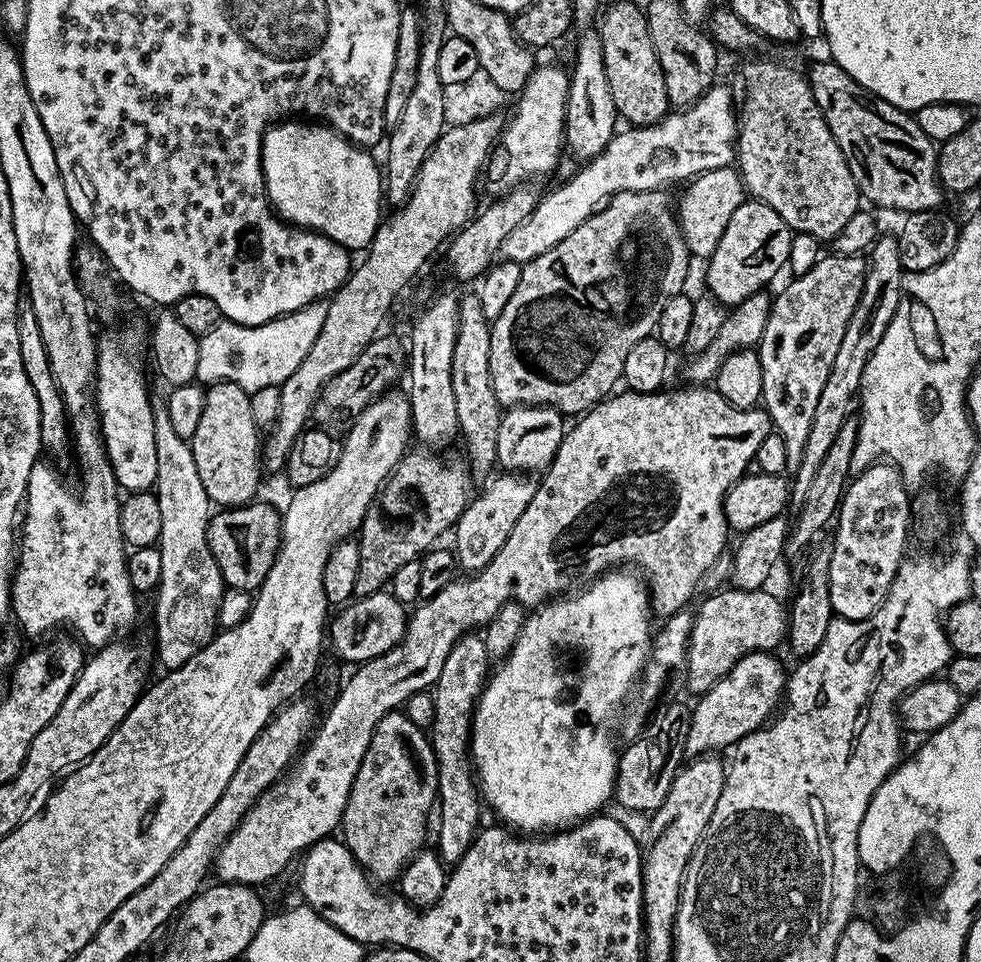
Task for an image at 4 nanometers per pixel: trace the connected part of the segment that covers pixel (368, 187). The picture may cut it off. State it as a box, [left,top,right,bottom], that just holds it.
[260,118,382,250]

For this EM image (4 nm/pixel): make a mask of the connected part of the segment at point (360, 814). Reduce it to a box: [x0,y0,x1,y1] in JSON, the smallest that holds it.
[339,710,438,886]

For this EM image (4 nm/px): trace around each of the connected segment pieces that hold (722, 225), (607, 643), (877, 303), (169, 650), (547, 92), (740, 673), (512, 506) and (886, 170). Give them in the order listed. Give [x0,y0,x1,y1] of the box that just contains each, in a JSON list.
[[678,166,746,257],[470,570,654,834],[790,235,904,506],[153,399,226,669],[486,67,569,194],[684,652,786,758],[454,474,537,574],[806,60,946,214]]

